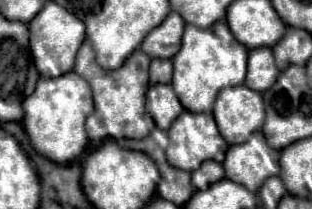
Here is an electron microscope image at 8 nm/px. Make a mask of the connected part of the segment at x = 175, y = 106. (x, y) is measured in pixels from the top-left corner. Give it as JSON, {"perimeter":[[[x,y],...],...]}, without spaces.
{"perimeter":[[[153,85],[147,91],[147,103],[145,103],[147,113],[153,117],[155,125],[163,131],[169,129],[173,119],[183,113],[183,107],[173,91],[171,85]]]}

